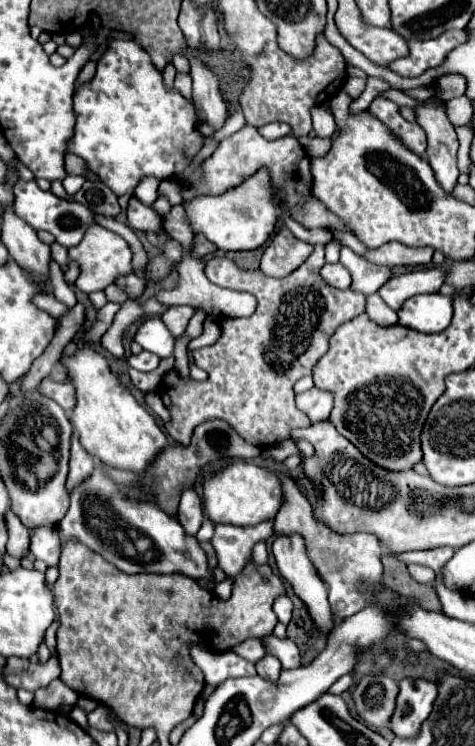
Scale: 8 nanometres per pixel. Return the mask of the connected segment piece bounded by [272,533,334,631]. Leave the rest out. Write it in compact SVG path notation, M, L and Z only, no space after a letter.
M300 533L276 535L274 545L272 545L272 553L276 557L276 565L278 565L280 575L294 587L294 593L308 605L308 611L310 611L314 623L318 625L318 629L330 631L334 627L334 619L332 619L332 611L328 605L328 587L324 585L324 581L320 581L318 571L314 569L314 563L308 559L304 537Z

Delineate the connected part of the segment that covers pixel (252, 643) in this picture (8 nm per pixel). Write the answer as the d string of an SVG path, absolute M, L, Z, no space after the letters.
M246 639L244 643L240 643L240 647L238 649L234 649L238 655L242 655L244 659L248 659L248 661L252 661L252 663L258 663L262 657L266 657L266 647L264 647L264 643L262 641L258 641L258 639Z

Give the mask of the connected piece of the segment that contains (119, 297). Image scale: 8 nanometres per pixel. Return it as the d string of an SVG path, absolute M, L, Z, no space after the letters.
M108 285L104 291L106 291L108 301L118 301L118 303L124 303L124 301L128 301L128 299L130 299L130 295L128 295L126 291L122 291L120 287L116 287L116 285Z

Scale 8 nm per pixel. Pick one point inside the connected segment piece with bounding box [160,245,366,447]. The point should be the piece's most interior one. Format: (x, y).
(251, 368)

